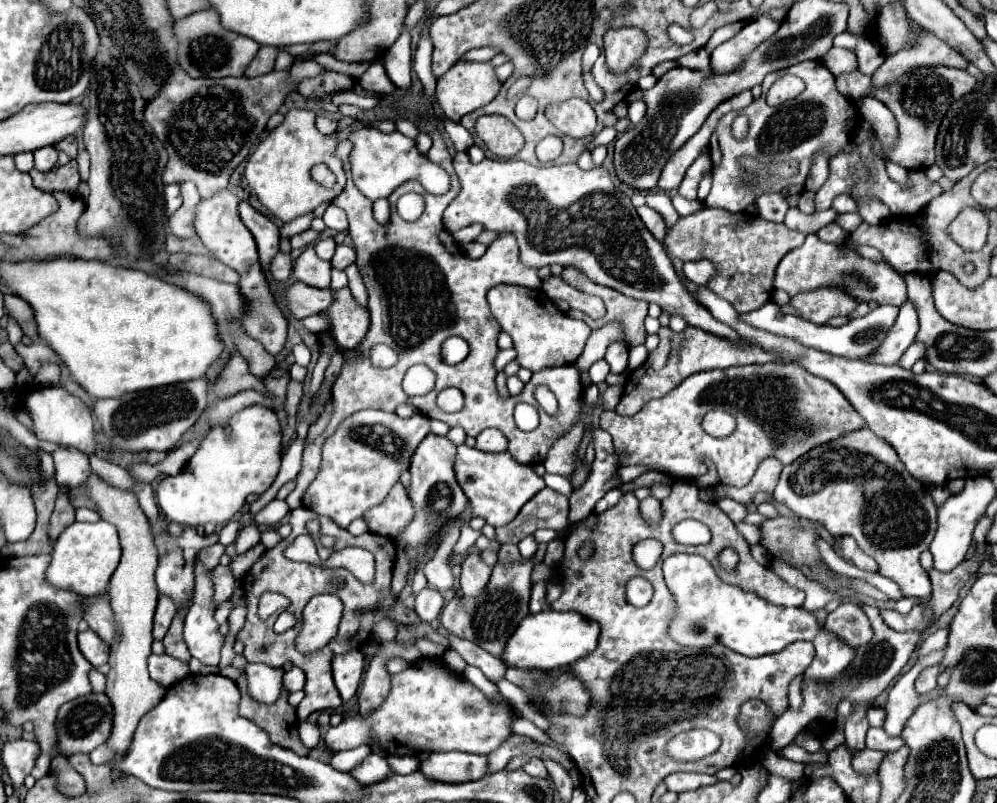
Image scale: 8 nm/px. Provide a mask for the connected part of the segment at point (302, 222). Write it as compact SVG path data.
M306 214L306 216L302 216L300 220L294 220L294 222L286 224L286 226L284 226L286 236L294 236L294 234L298 234L298 232L308 230L308 228L310 228L310 220L312 220L312 214Z

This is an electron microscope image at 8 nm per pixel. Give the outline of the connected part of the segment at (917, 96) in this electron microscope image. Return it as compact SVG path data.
M920 66L920 70L910 70L908 74L902 74L896 78L896 82L890 82L888 86L876 88L872 84L872 76L862 74L860 70L840 74L838 76L838 90L850 98L858 100L860 96L874 96L880 102L884 102L890 112L896 116L898 122L898 140L888 150L888 160L898 162L906 170L924 170L934 164L934 142L938 134L940 120L944 118L948 106L958 100L960 96L972 92L976 88L976 78L970 76L966 70L958 68L946 68L946 66Z

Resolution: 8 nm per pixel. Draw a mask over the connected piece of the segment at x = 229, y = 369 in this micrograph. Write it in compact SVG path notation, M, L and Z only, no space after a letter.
M234 352L230 356L228 364L224 366L218 382L214 382L212 394L218 396L218 398L224 398L224 396L232 396L240 390L248 390L248 388L262 392L264 384L262 384L262 380L258 380L256 376L250 374L246 360L238 352Z

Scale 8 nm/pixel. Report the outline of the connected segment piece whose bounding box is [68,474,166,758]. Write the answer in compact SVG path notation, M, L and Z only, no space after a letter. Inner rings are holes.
M90 476L88 482L82 488L70 490L70 502L74 508L90 508L96 510L102 520L116 526L122 546L122 558L120 564L110 580L110 604L116 616L118 626L118 640L112 644L110 652L110 672L108 672L108 684L106 694L112 700L114 706L114 730L108 740L108 744L116 750L114 758L122 756L132 740L132 734L140 722L140 718L152 710L162 698L166 688L162 688L158 682L154 682L148 674L148 656L152 654L152 616L156 610L158 590L154 582L154 572L158 566L158 552L152 540L152 532L148 528L148 518L144 516L142 508L138 506L138 500L132 492L108 486L98 476Z

